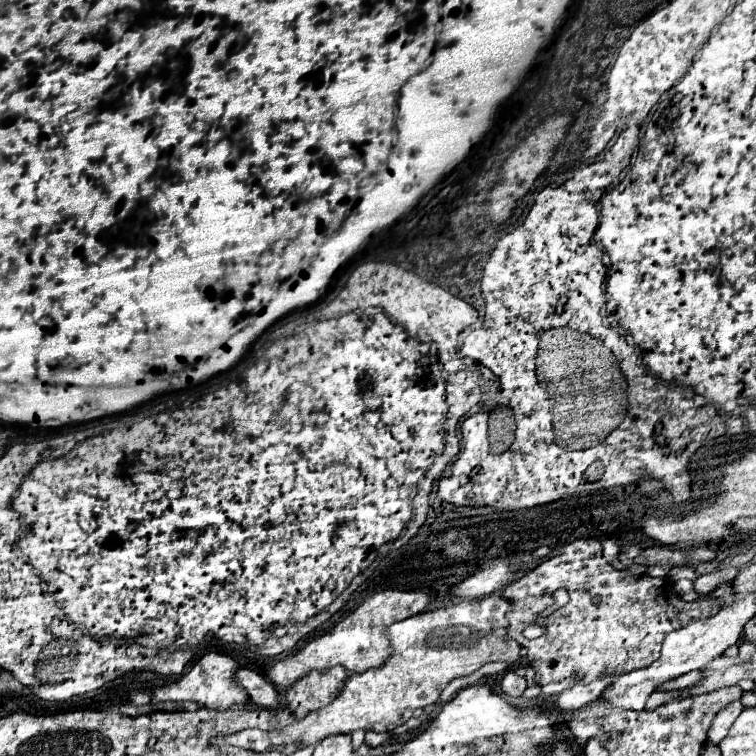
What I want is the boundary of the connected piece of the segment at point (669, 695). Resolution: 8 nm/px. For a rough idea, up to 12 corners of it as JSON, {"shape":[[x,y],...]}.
{"shape":[[655,691],[645,709],[653,711],[673,699],[681,699],[677,691]]}

